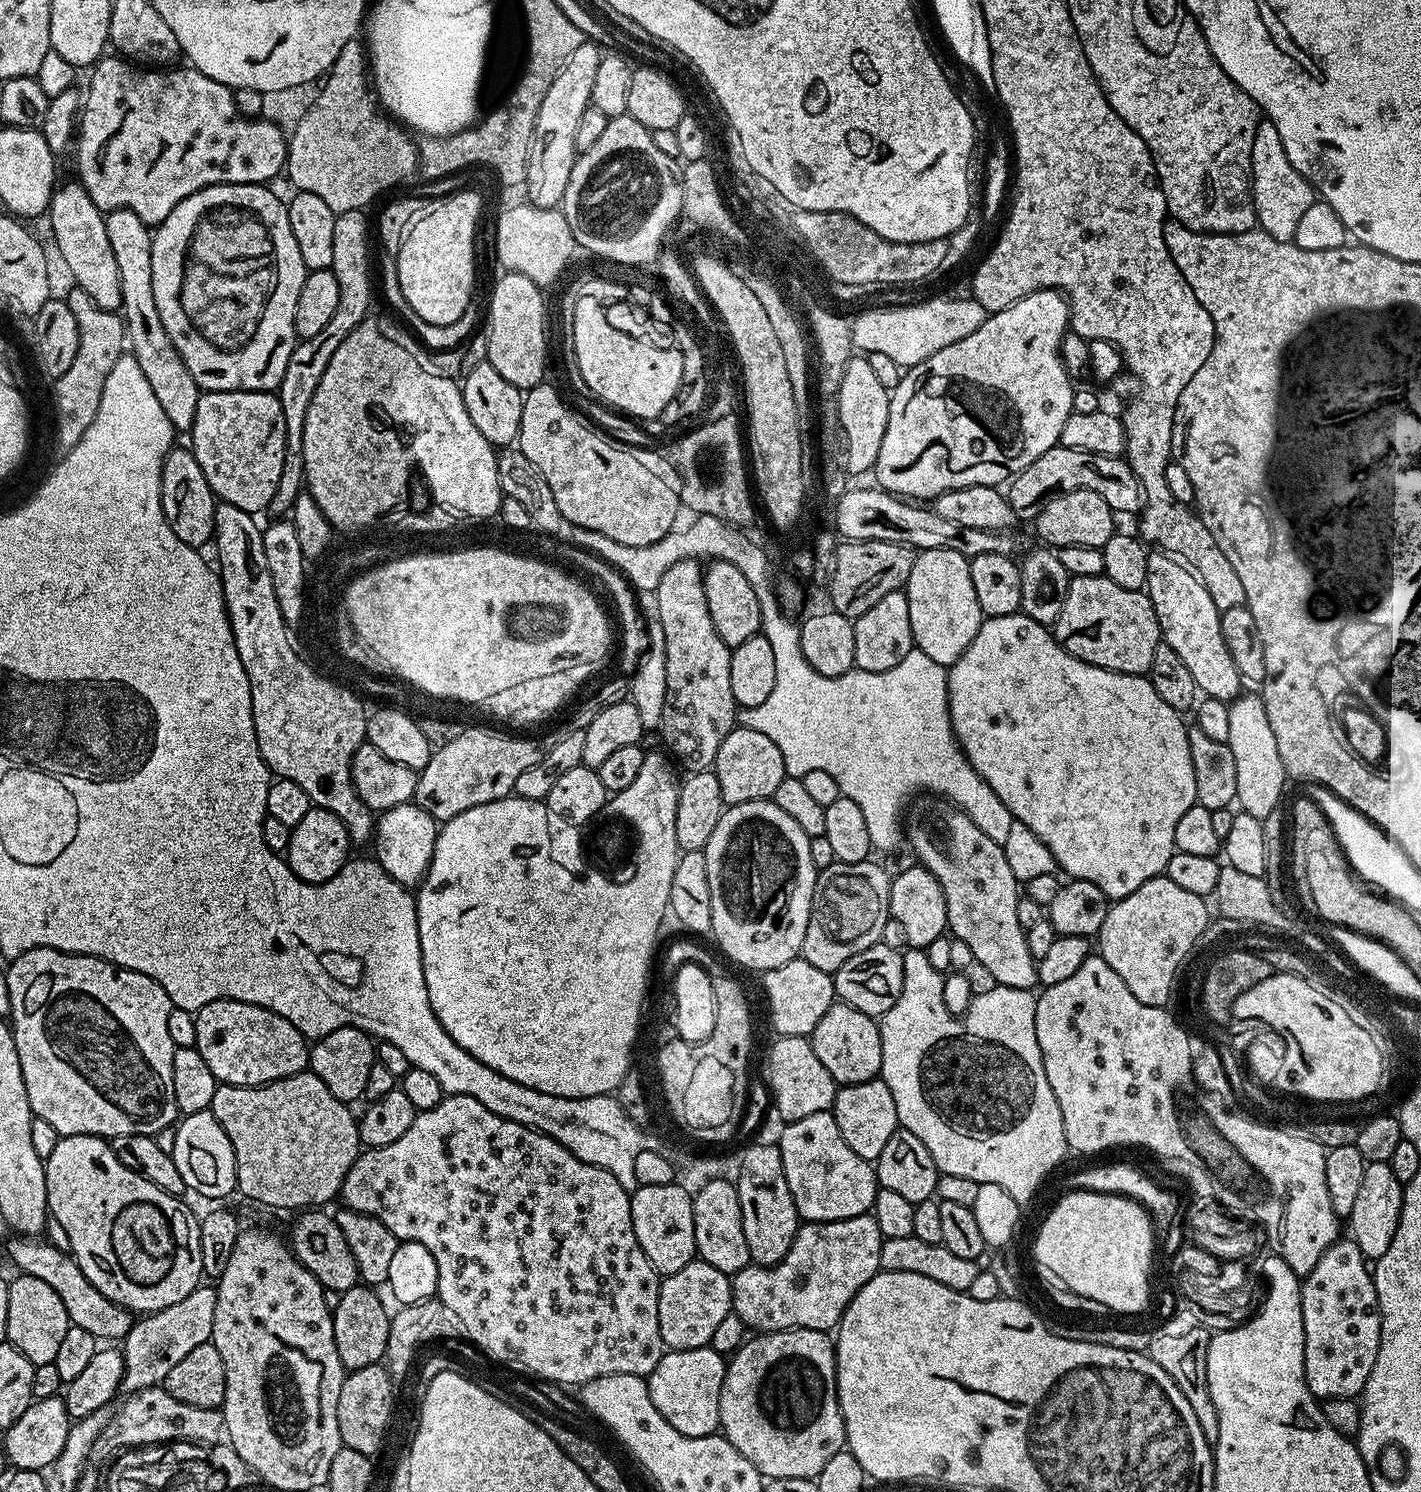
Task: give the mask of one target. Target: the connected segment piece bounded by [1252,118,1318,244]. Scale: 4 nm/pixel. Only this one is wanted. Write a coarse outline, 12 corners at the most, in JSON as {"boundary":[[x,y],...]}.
{"boundary":[[1261,119],[1252,151],[1259,231],[1292,243],[1318,199]]}

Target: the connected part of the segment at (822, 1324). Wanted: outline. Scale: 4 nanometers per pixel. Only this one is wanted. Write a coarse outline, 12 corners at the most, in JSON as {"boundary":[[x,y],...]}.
{"boundary":[[870,1214],[804,1222],[731,1277],[757,1333],[828,1332],[880,1268]]}

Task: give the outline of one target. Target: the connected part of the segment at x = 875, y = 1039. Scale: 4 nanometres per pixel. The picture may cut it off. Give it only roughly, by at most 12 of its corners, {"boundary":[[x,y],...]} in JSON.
{"boundary":[[833,1002],[810,1039],[837,1085],[880,1076],[880,1025]]}

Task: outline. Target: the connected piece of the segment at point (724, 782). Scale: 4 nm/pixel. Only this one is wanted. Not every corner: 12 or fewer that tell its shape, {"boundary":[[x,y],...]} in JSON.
{"boundary":[[737,726],[714,771],[728,806],[771,798],[786,774],[766,734]]}

